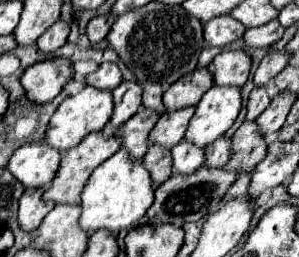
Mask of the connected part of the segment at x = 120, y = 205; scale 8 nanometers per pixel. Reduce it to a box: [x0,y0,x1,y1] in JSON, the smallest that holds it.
[81,148,153,232]

